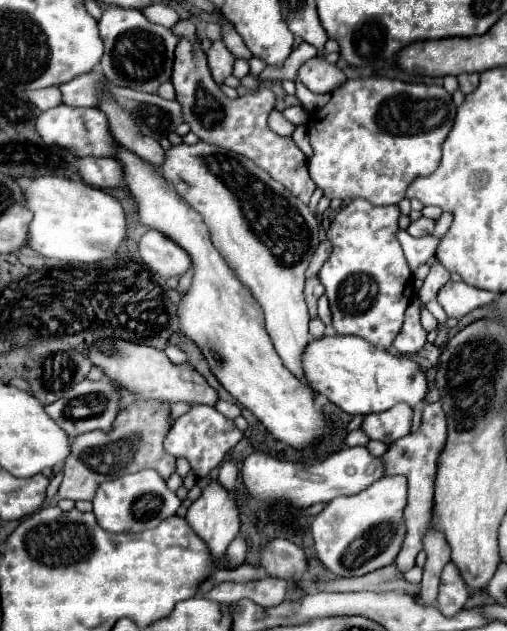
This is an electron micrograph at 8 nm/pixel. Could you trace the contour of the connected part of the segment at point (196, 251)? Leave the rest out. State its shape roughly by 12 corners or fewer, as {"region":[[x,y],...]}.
{"region":[[117,144],[141,224],[191,258],[179,330],[277,440],[329,432],[209,228]]}

